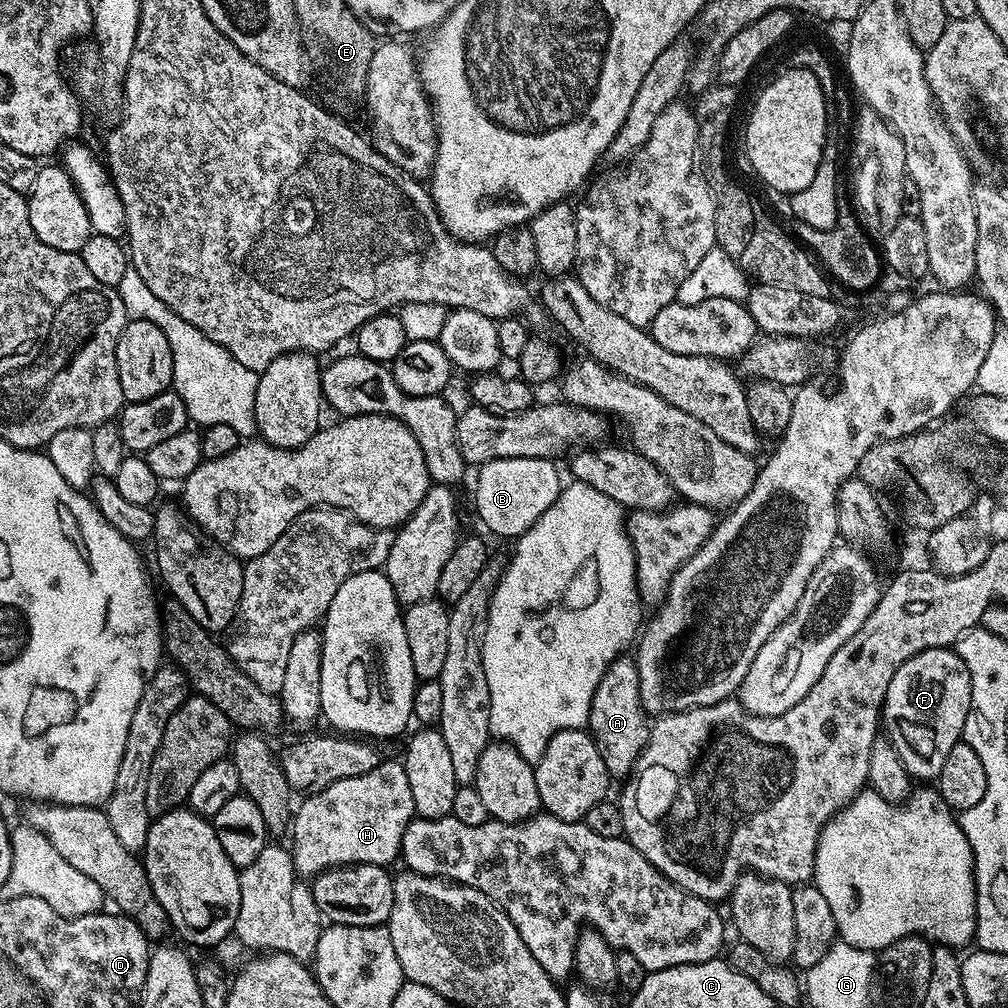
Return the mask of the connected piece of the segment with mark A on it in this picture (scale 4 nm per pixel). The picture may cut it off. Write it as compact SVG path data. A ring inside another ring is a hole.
M625 654L609 666L606 674L602 674L598 690L594 690L594 698L590 702L586 725L592 741L598 746L598 754L602 754L602 762L606 762L609 777L627 777L633 771L636 759L648 745L650 728L647 723L644 725L644 720L646 713L640 705L636 662L631 655Z

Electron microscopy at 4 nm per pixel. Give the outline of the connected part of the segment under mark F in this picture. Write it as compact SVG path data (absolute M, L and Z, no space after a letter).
M951 647L927 648L914 654L914 658L902 662L894 678L890 678L884 695L882 728L885 733L888 731L886 739L894 746L908 775L920 782L932 782L946 763L946 754L950 754L950 750L961 743L966 714L970 714L970 670L966 670L966 663Z

